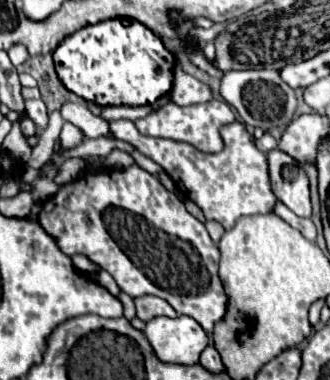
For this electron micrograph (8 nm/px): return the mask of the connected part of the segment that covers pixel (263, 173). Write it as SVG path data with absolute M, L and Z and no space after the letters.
M129 120L109 122L109 126L111 126L111 132L115 138L133 142L133 146L141 154L145 154L151 160L155 160L157 164L161 164L165 168L165 172L173 178L177 188L203 210L205 218L217 220L219 224L223 224L225 230L233 228L237 218L241 218L245 214L267 214L273 210L273 204L277 198L273 196L271 186L269 186L267 158L263 152L259 152L255 148L249 132L245 130L245 126L241 122L231 122L220 129L225 146L217 154L199 152L197 148L193 148L191 144L185 144L185 142L143 136L135 128L135 124L131 128Z

